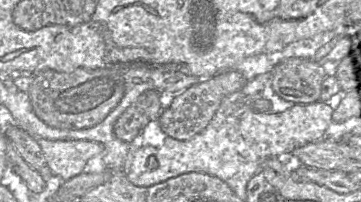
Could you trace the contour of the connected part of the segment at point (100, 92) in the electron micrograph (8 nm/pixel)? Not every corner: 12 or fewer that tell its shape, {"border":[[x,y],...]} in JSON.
{"border":[[123,68],[43,70],[28,90],[58,129],[101,123],[125,94]]}

